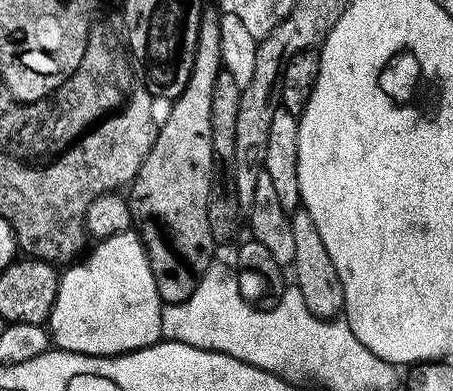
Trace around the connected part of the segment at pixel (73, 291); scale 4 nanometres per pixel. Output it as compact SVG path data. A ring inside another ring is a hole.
M128 232L96 241L94 245L95 251L87 259L84 257L68 265L59 275L57 300L49 319L52 343L61 350L92 356L130 354L132 350L144 350L146 346L155 345L163 333L161 316L165 304L159 298L142 238L138 233Z

